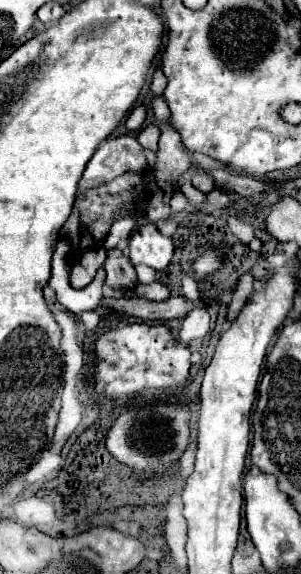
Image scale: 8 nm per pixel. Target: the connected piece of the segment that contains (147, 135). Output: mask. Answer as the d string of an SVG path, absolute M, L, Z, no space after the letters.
M152 124L144 126L144 128L140 130L140 134L138 134L138 142L140 142L144 148L150 148L150 150L156 150L158 138L160 138L160 130L158 130L156 126L152 126Z

